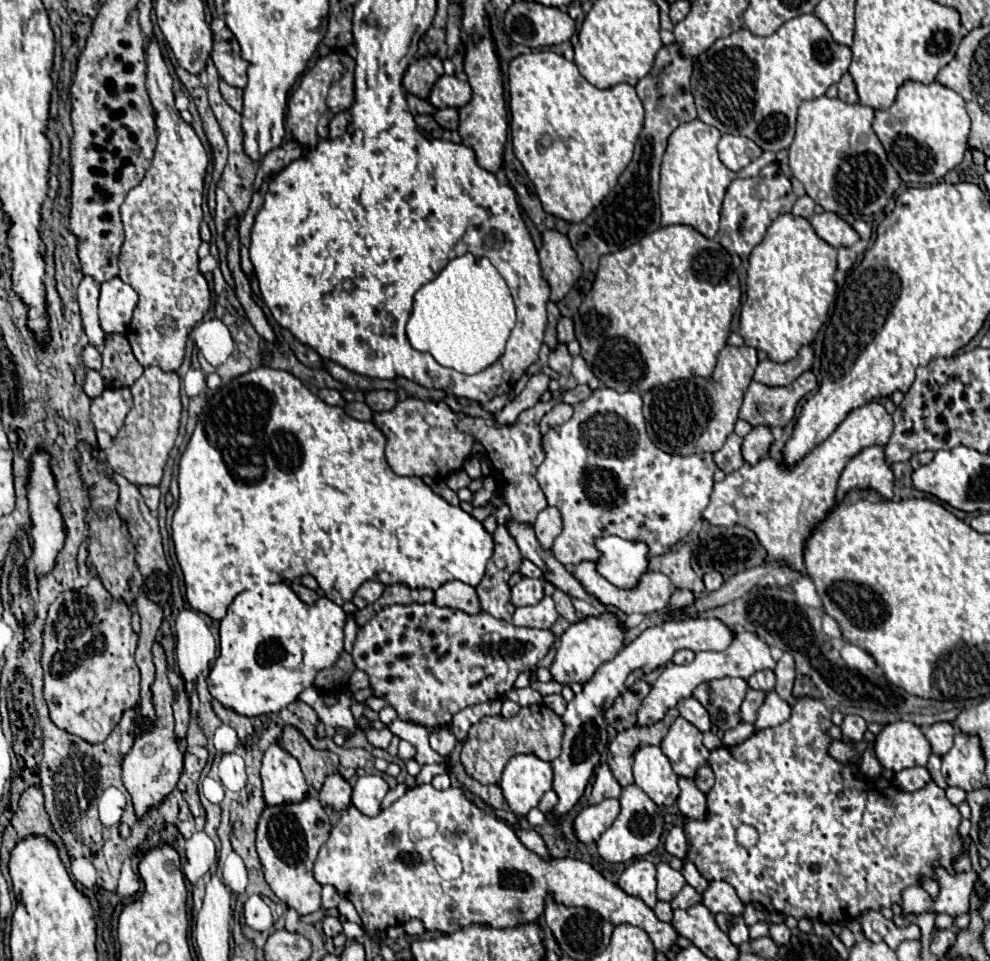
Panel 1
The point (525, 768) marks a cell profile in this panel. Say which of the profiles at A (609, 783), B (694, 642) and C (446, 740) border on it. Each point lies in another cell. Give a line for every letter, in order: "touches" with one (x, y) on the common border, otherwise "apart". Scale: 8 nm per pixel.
A: apart
B: touches (552, 775)
C: apart

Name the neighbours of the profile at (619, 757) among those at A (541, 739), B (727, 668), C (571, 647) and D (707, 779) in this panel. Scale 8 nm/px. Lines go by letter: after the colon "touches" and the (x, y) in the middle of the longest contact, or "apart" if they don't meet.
A: apart
B: touches (657, 720)
C: apart
D: apart

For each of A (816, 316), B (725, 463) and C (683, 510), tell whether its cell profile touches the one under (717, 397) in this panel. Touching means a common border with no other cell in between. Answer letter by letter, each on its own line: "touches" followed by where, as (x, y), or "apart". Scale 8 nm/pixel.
A: touches (751, 346)
B: touches (723, 444)
C: touches (658, 447)

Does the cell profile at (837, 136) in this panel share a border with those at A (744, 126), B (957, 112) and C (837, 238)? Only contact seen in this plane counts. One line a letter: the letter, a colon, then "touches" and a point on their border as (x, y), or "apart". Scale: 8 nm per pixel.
A: touches (797, 114)
B: touches (885, 149)
C: touches (836, 214)

